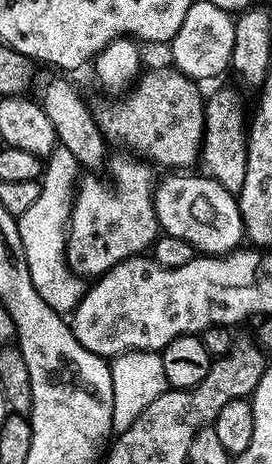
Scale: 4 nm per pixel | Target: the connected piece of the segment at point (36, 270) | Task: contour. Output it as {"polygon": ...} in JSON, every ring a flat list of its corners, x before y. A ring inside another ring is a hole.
{"polygon":[[60,144,56,146,49,153,49,157,44,159,43,173,39,181,41,191,35,204,31,204,31,208,27,208,27,212,17,218,19,240,27,262,27,272,31,274,31,281,39,291,39,296,43,296,43,300,47,300,47,304,51,304,51,308,58,312,71,312,81,303,87,289,81,275,73,273,65,262,67,223,79,181,75,152,63,148]]}

